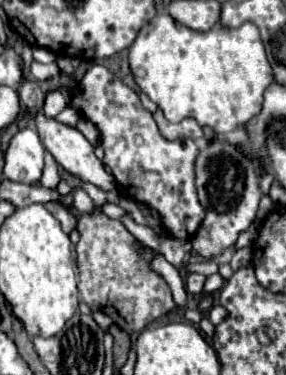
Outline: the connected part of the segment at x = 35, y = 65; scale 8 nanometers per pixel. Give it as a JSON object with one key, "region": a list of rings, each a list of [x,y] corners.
{"region":[[[33,61],[30,66],[31,76],[39,81],[46,80],[57,75],[57,64],[56,62],[50,64],[42,64],[37,61]]]}

